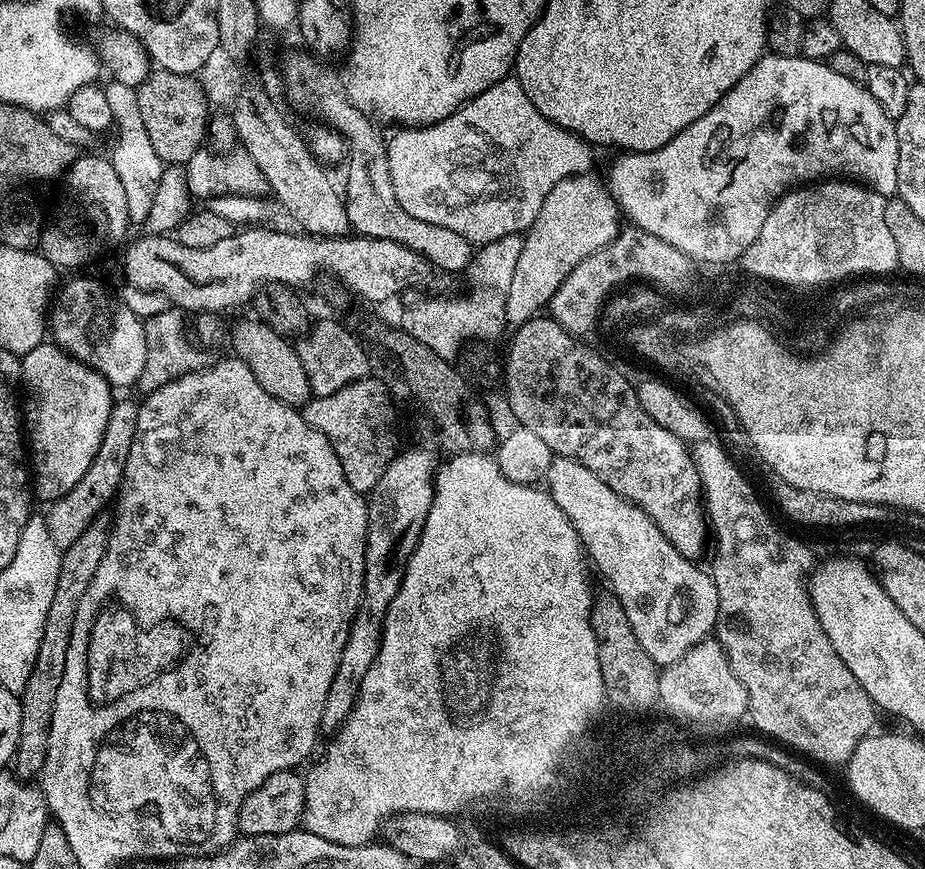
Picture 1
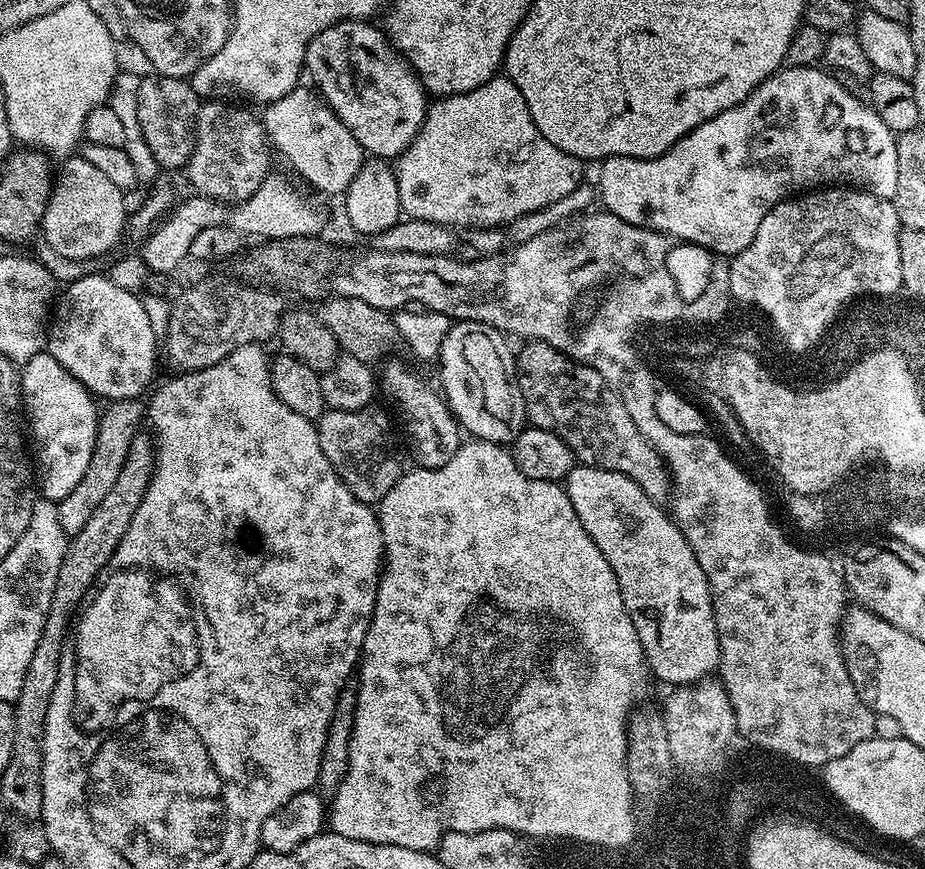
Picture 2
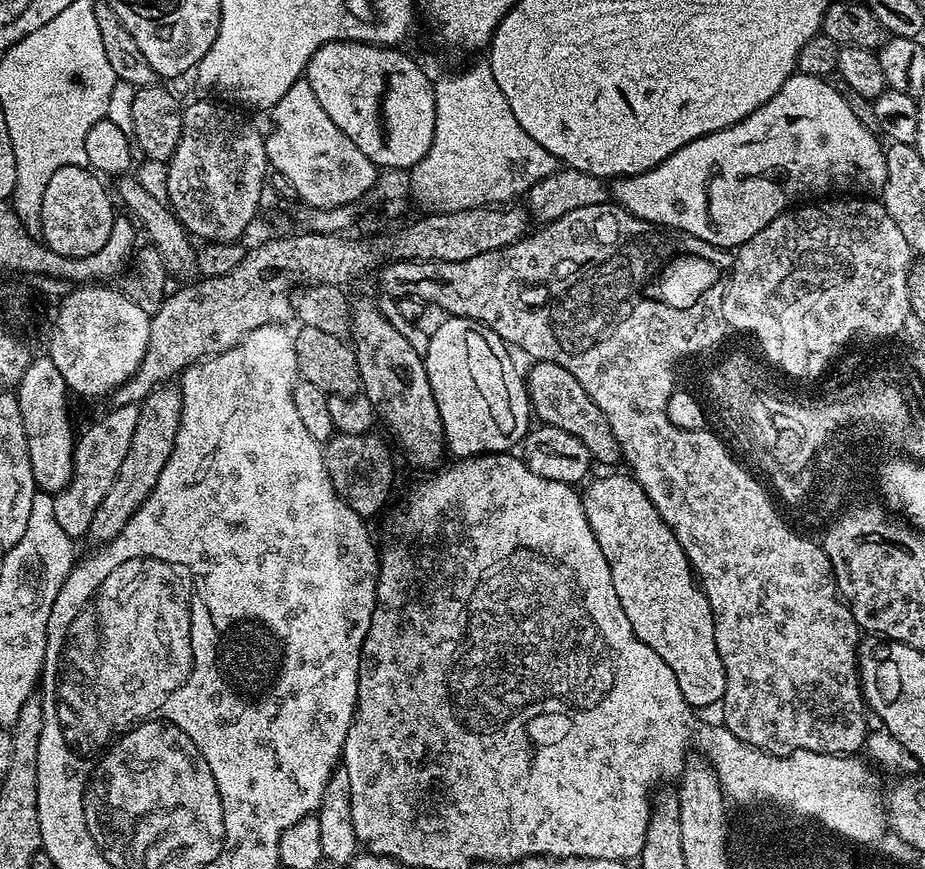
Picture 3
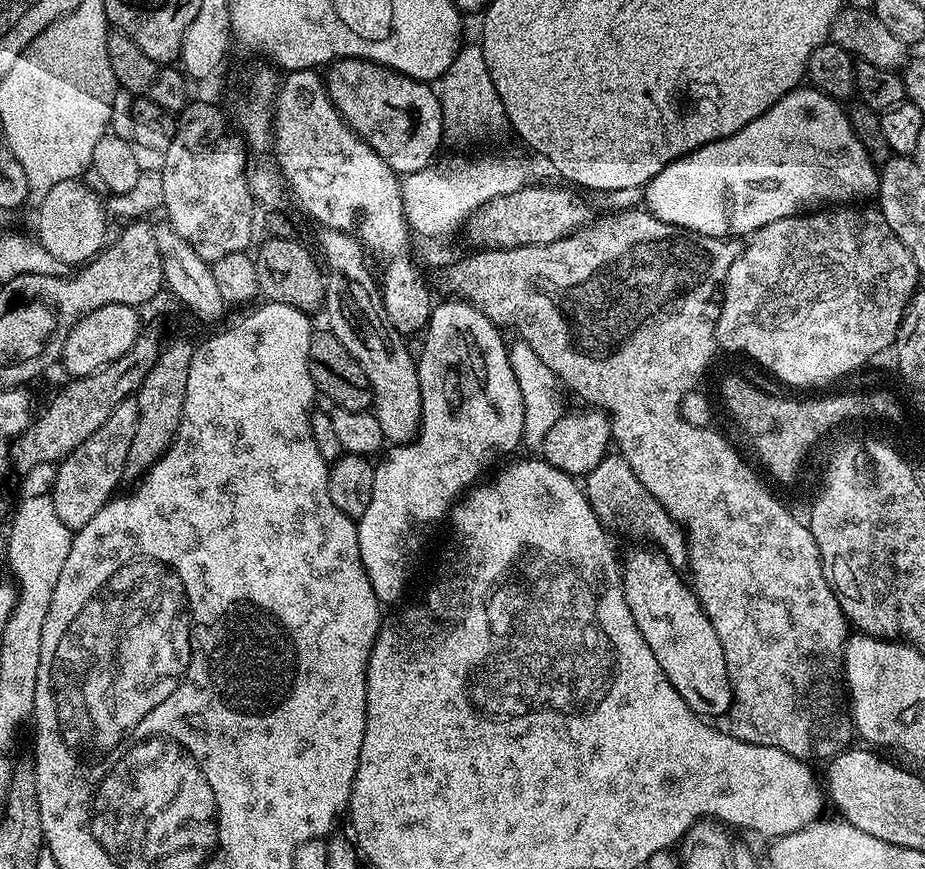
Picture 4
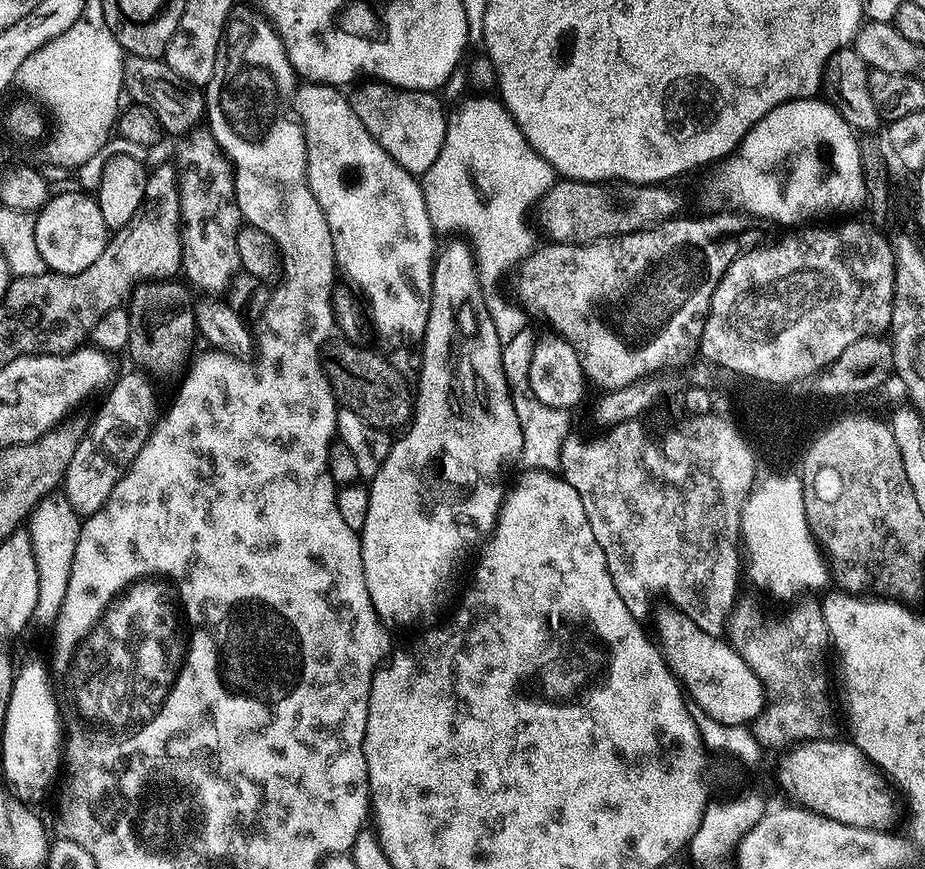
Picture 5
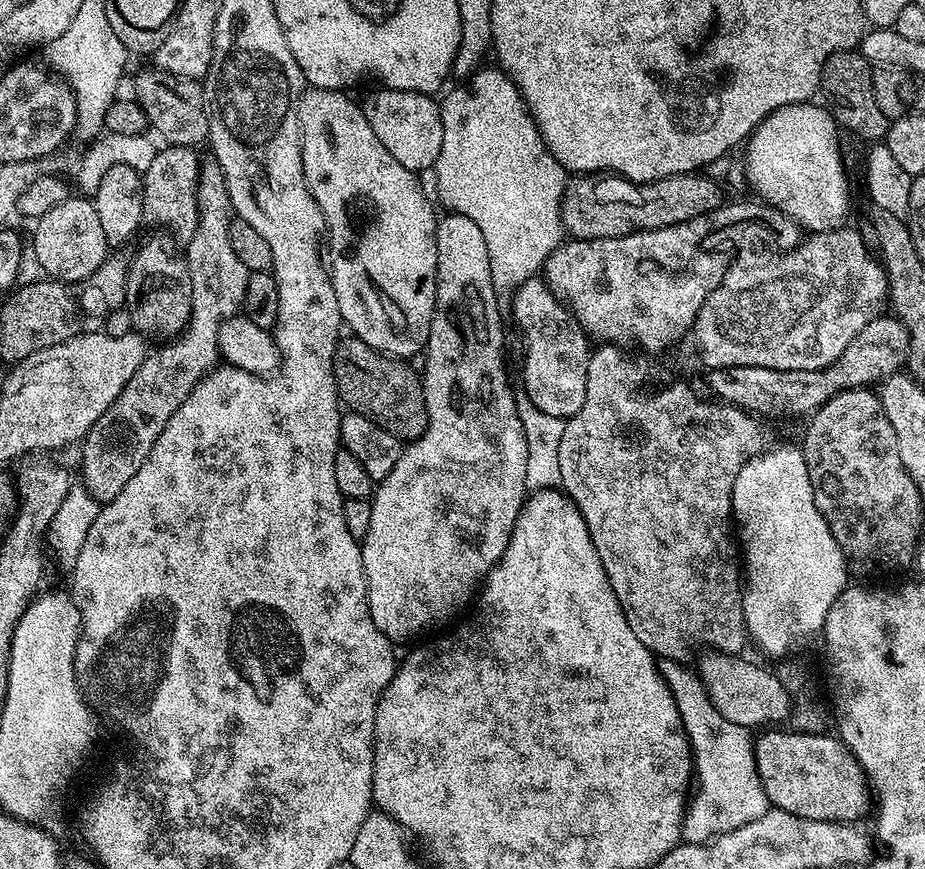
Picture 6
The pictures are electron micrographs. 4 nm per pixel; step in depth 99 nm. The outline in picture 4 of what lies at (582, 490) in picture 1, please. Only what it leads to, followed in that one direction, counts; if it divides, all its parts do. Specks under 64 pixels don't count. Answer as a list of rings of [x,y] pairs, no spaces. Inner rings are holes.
[[[643,546],[622,560],[622,579],[626,606],[646,638],[646,646],[654,650],[658,666],[670,678],[674,690],[682,694],[685,702],[697,716],[716,718],[732,706],[732,683],[722,654],[722,642],[714,634],[714,626],[704,613],[695,591],[680,581],[681,573],[669,562],[663,552],[652,546]]]

